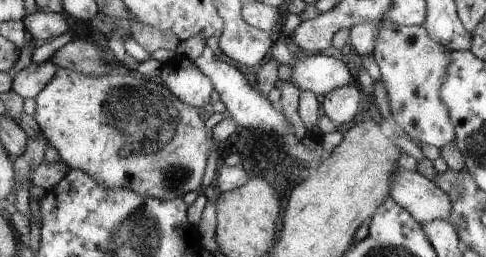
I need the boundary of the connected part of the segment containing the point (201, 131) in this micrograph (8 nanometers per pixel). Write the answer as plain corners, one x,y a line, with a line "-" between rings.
59,68
47,87
34,99
34,119
48,144
57,149
61,161
71,170
87,172
107,189
127,187
137,195
163,201
183,198
190,191
201,187
209,155
219,145
213,133
205,127
199,109
180,100
159,80
153,81
137,70
122,68
120,72
99,77

